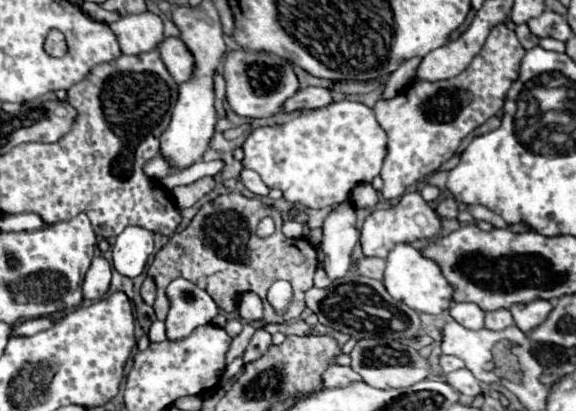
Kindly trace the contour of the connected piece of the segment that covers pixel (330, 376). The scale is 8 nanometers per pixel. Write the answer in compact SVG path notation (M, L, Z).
M330 365L326 373L322 375L324 387L348 387L350 383L360 381L360 375L352 371L352 367L340 367L340 365Z

